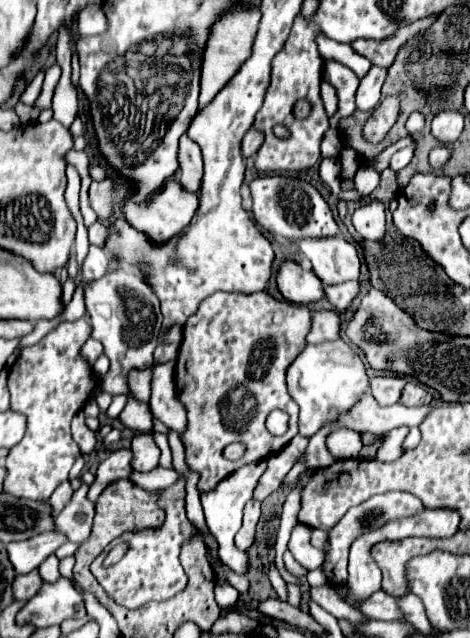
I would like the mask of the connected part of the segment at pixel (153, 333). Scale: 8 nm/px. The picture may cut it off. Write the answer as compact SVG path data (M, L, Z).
M117 268L99 280L87 282L83 288L83 298L91 326L95 326L91 336L103 344L105 356L111 360L111 368L103 376L101 386L109 394L129 394L127 372L131 368L153 366L153 350L157 346L163 320L159 300L145 280L127 268Z

